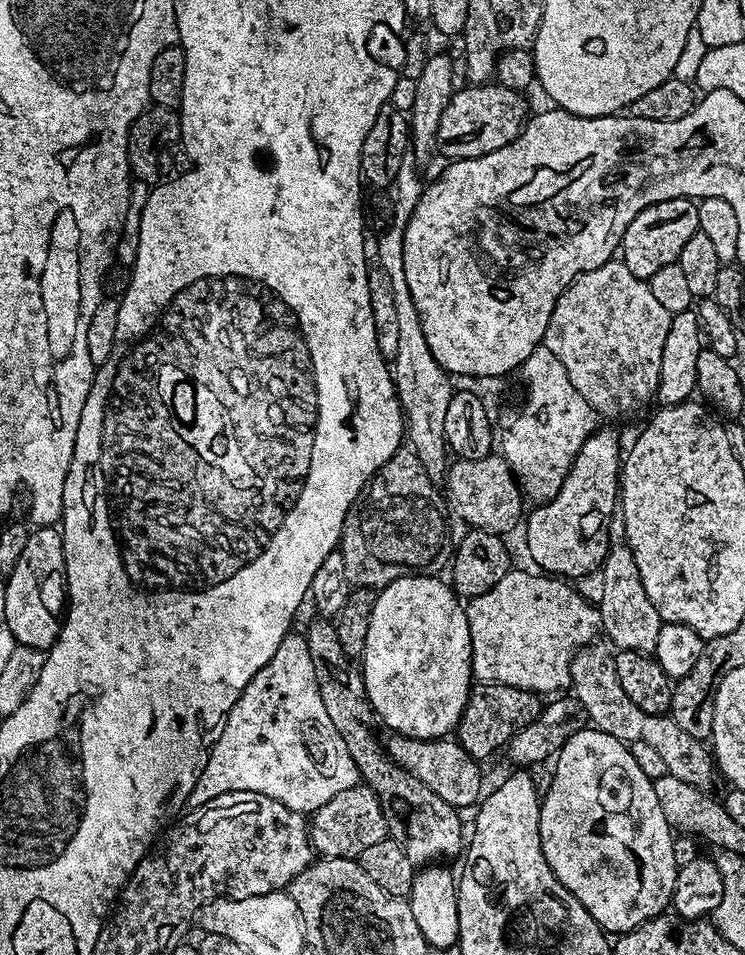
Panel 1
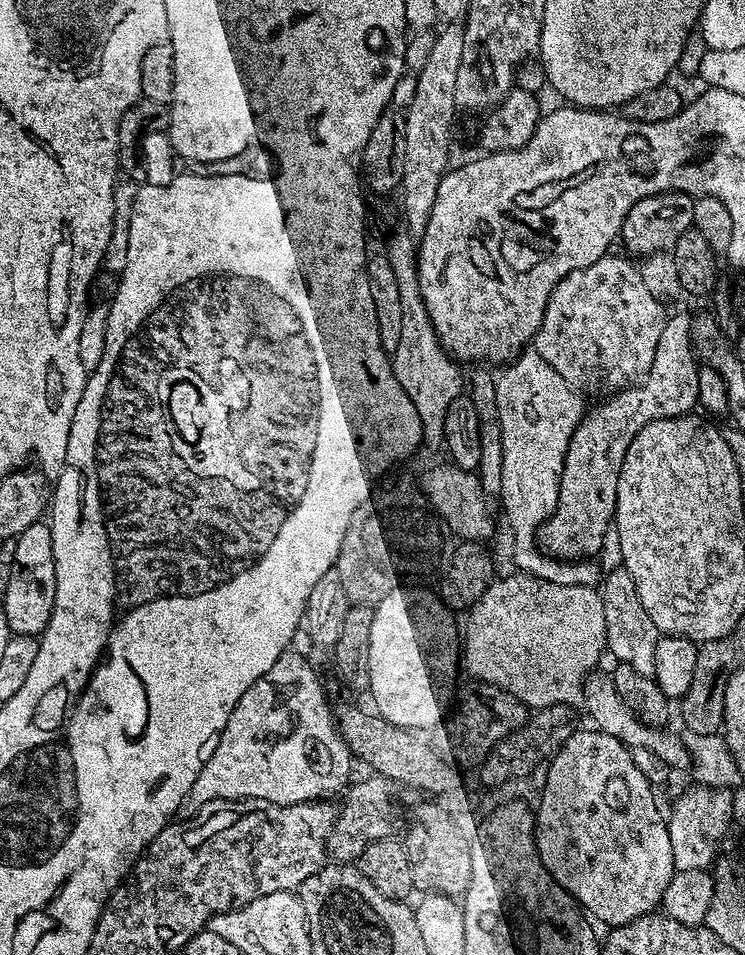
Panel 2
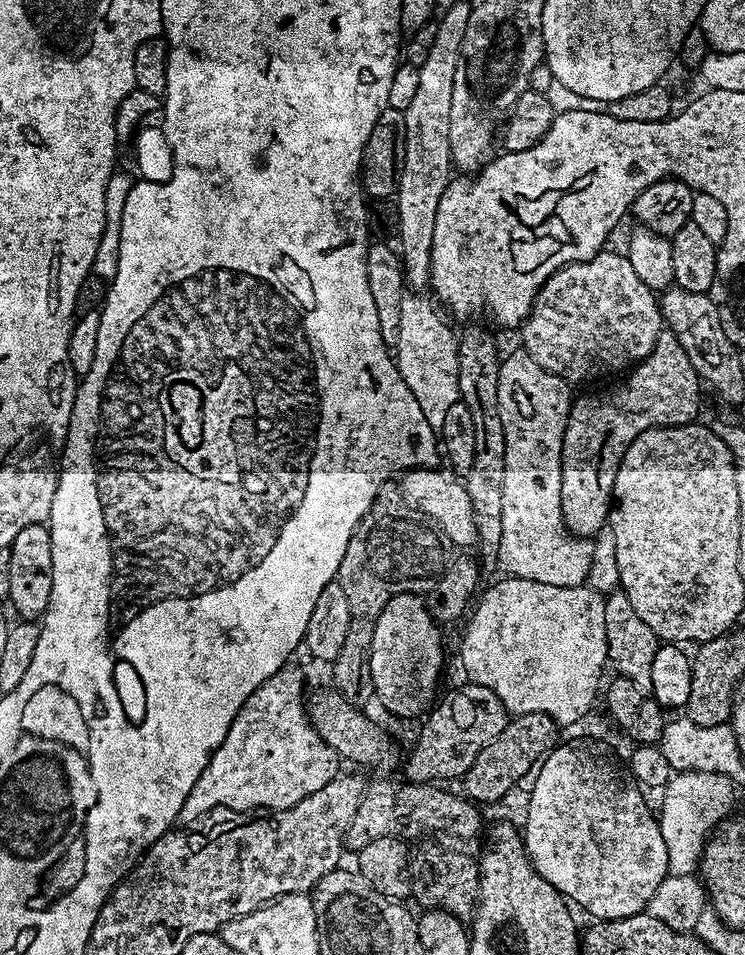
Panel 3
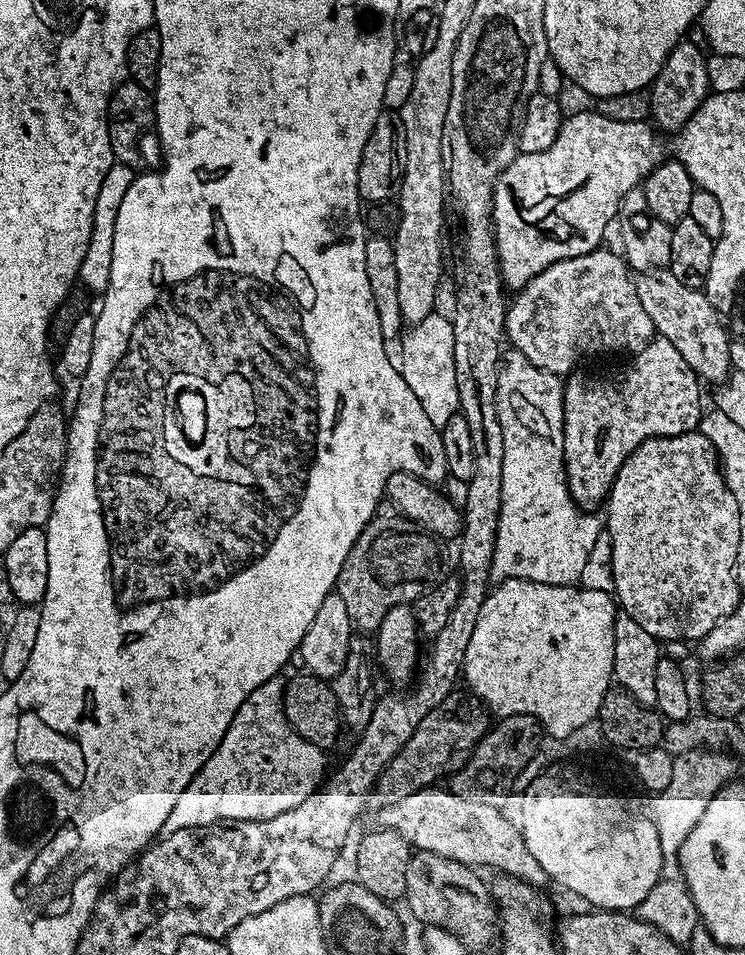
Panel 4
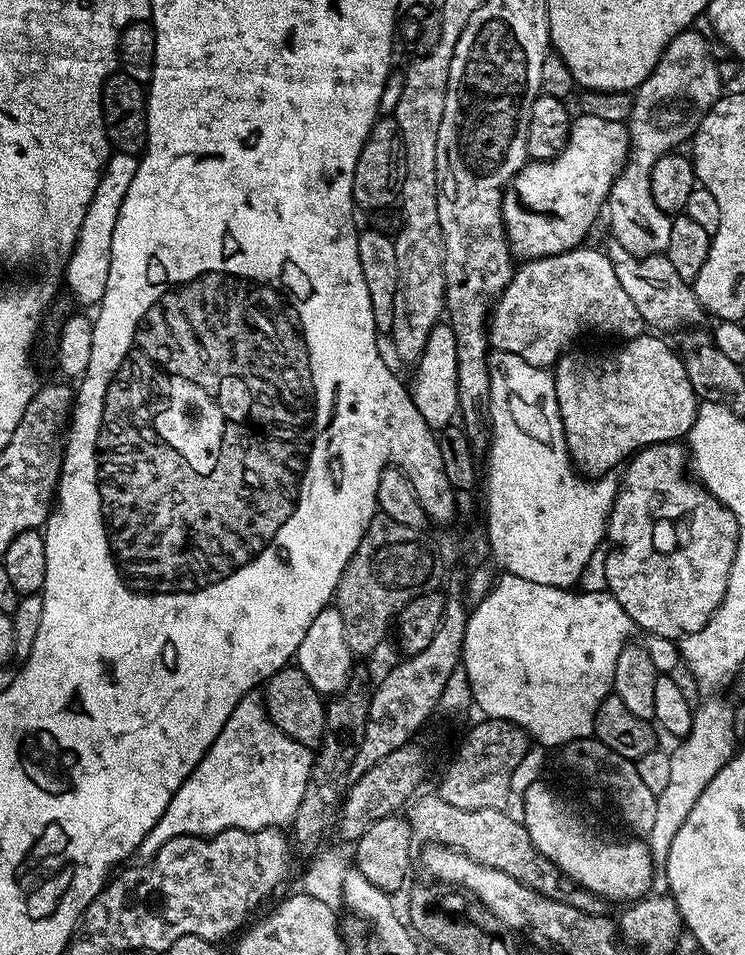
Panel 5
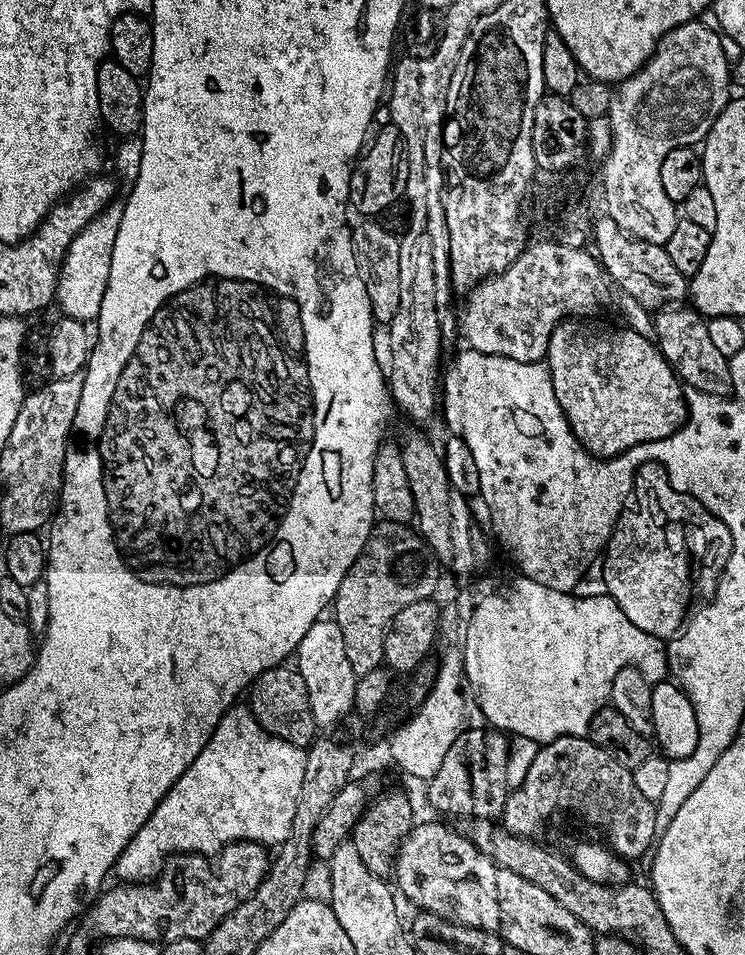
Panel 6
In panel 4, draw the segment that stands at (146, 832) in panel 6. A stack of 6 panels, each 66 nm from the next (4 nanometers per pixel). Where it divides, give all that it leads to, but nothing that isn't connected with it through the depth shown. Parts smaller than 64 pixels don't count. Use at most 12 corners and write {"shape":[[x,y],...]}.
{"shape":[[283,679],[238,706],[165,833],[272,820],[325,753],[284,716]]}

